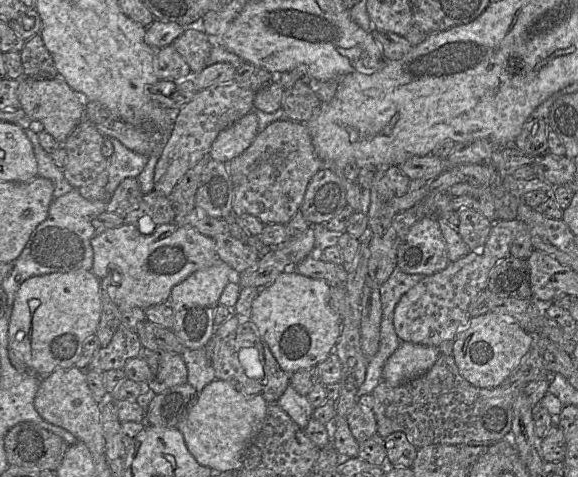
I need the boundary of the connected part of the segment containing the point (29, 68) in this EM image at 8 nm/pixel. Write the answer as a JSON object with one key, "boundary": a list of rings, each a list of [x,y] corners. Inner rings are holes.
{"boundary":[[[40,34],[34,35],[26,41],[21,51],[21,61],[25,77],[33,79],[60,77]]]}

